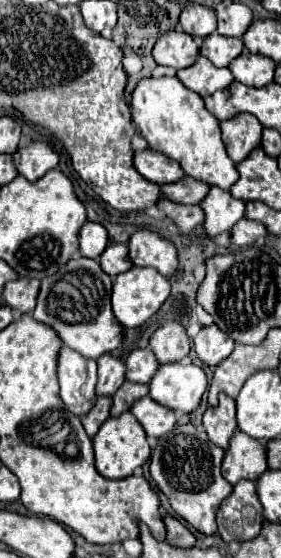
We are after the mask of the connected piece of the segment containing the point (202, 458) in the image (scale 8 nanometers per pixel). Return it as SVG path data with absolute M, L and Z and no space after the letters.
M188 423L162 435L150 459L150 475L158 489L168 497L172 509L206 535L216 533L216 511L222 499L232 491L232 485L220 475L222 457L224 449L218 449L218 445L208 439L204 427Z

